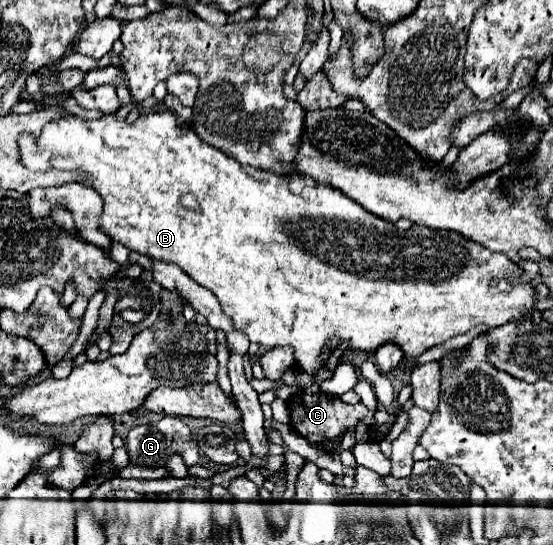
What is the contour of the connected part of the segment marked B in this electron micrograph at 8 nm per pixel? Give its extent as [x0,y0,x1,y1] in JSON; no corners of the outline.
[20,111,536,377]

